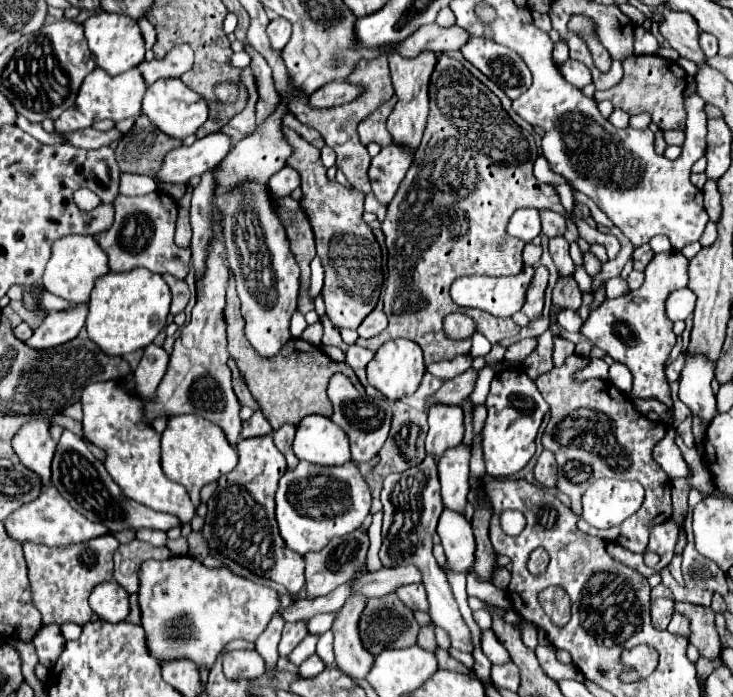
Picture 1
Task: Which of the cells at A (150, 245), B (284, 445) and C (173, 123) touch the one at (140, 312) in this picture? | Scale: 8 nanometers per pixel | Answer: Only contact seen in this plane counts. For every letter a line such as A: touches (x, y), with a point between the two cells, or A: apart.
A: touches (136, 267)
B: apart
C: apart

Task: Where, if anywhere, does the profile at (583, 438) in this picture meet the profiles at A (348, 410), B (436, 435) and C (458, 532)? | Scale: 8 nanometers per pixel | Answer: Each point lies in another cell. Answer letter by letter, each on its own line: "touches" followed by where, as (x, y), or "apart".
A: apart
B: apart
C: apart

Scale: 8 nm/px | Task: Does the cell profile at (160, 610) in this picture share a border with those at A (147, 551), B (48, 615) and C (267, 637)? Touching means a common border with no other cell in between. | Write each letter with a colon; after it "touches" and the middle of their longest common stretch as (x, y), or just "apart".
A: touches (143, 562)
B: apart
C: touches (267, 625)

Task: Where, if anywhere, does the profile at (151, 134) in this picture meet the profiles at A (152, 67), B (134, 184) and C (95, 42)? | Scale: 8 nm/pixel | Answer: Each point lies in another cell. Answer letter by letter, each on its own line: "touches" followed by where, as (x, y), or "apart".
A: apart
B: touches (140, 174)
C: apart

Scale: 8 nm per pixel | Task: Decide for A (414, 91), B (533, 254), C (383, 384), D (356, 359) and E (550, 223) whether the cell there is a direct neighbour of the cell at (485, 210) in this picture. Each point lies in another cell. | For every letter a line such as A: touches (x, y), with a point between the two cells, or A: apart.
A: touches (428, 103)
B: touches (521, 255)
C: touches (407, 339)
D: touches (365, 347)
E: touches (553, 210)

